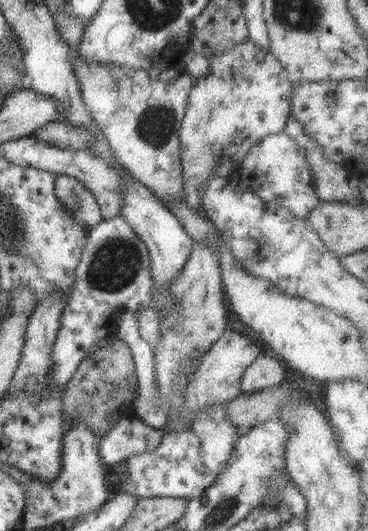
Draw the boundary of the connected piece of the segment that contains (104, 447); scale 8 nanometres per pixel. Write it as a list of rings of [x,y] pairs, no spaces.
[[[121,418],[111,430],[97,440],[97,452],[103,465],[123,462],[129,457],[147,453],[153,448],[153,430],[139,419]]]

